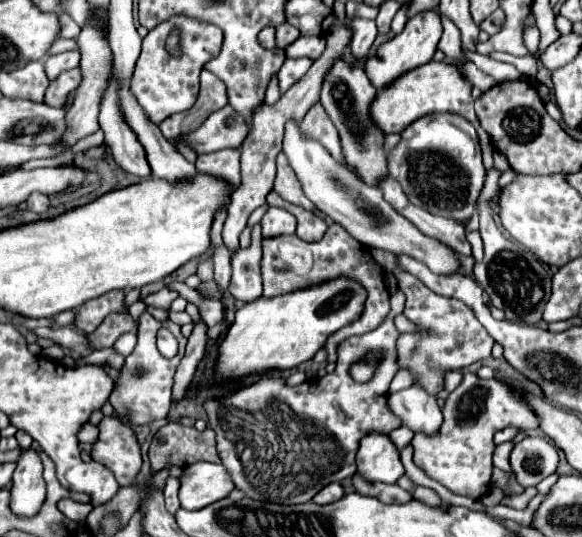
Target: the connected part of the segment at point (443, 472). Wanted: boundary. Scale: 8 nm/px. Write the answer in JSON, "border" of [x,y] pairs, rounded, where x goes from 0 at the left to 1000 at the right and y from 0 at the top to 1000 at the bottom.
{"border":[[[799,691],[796,713],[768,739],[761,758],[765,784],[751,810],[713,810],[710,862],[723,870],[741,892],[765,903],[785,922],[809,929],[826,929],[844,907],[844,847],[847,847],[847,810],[857,799],[926,799],[923,769],[902,739],[871,709],[861,706],[826,706],[820,695]]]}

